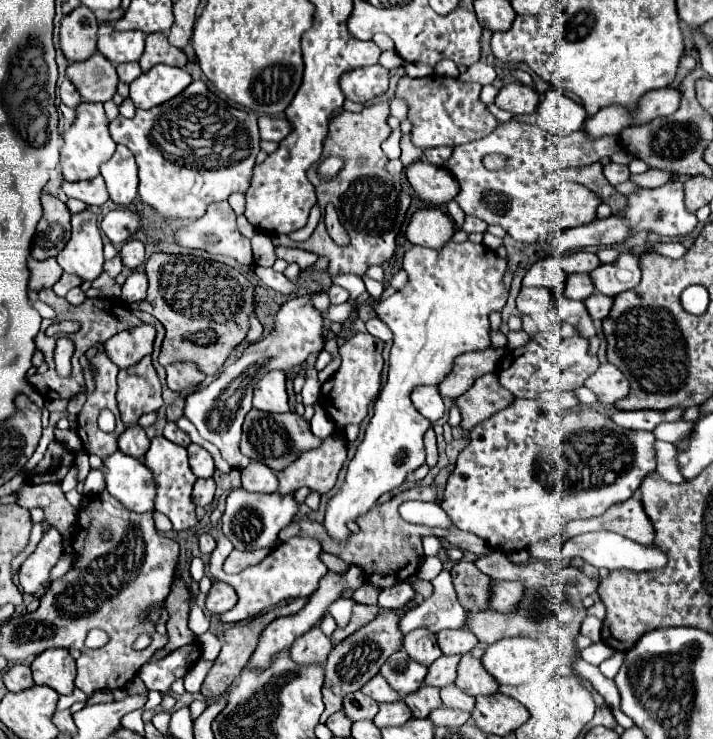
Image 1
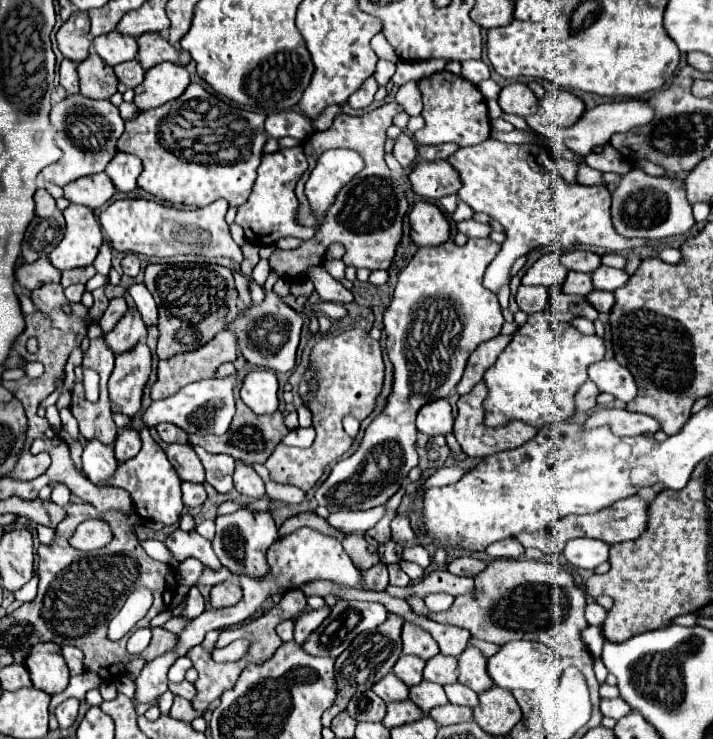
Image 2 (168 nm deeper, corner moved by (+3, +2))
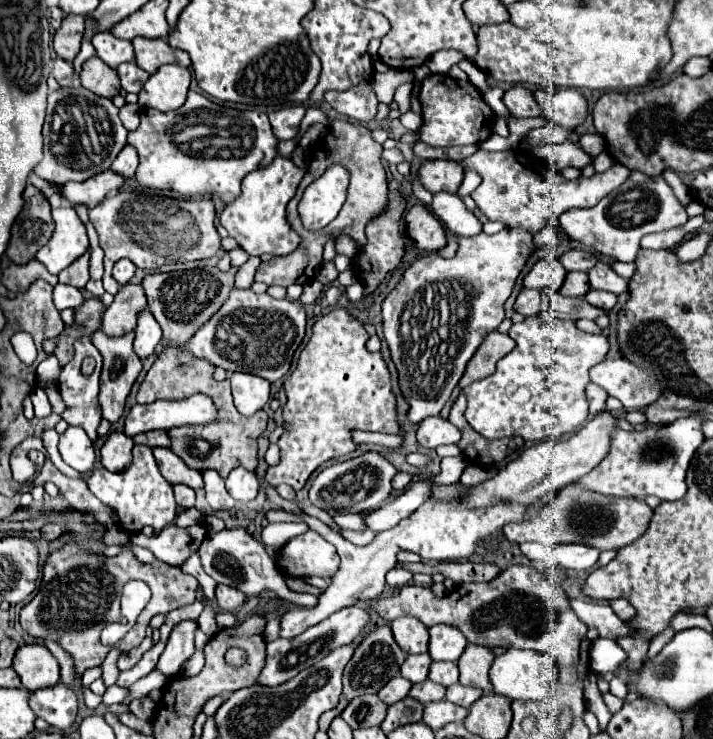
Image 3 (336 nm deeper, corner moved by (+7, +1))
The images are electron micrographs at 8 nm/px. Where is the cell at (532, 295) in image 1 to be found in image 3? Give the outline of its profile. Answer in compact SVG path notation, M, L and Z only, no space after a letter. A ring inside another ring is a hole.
M522 288L522 292L516 298L514 310L522 316L534 316L540 312L540 292L538 290L526 290Z

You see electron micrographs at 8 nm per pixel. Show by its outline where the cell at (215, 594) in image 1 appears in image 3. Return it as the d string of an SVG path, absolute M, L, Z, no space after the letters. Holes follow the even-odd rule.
M224 584L216 586L216 604L220 610L236 610L244 604L244 600L246 596L236 588L230 588Z

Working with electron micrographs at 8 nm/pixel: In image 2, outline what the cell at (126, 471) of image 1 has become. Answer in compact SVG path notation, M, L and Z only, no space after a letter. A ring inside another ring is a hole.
M90 439L84 443L82 469L90 481L98 483L102 479L108 479L114 473L114 467L118 467L118 461L114 459L112 447L100 443L98 439Z

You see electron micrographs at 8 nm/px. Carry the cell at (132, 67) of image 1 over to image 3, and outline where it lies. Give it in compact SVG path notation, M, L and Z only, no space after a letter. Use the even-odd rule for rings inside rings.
M124 62L124 64L120 64L118 68L116 68L116 72L118 72L118 76L120 76L120 82L122 82L122 88L126 90L126 92L140 92L142 90L142 86L146 84L146 80L148 80L148 72L144 72L136 62Z

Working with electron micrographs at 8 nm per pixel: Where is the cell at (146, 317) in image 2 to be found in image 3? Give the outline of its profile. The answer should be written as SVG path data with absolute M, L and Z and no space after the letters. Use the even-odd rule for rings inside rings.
M144 308L138 314L138 326L136 326L134 334L136 334L134 350L140 358L146 358L148 354L152 354L156 344L162 340L162 328L158 328L158 324L148 308Z

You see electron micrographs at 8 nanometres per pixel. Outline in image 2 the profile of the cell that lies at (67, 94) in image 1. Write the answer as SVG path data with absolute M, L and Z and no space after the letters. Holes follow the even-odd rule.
M64 59L60 63L60 85L68 91L68 93L78 93L80 85L78 85L78 73L76 73L76 63L70 59Z

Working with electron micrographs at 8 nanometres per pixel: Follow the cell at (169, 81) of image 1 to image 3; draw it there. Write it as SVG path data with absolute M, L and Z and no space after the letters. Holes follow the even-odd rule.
M166 64L154 72L138 94L140 108L154 110L176 110L184 104L190 88L190 72L178 64Z

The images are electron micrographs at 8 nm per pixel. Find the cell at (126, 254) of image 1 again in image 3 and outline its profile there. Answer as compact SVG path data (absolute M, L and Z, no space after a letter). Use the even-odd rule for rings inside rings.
M118 260L116 264L114 264L114 278L124 286L126 282L130 282L130 278L134 276L134 270L136 270L136 266L130 262L130 260Z

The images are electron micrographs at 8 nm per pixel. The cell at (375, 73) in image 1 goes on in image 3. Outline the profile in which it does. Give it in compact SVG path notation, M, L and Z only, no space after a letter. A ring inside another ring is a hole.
M370 84L346 90L346 92L326 92L326 102L338 110L340 114L346 114L350 118L356 118L360 122L368 122L376 116L378 98L372 92Z

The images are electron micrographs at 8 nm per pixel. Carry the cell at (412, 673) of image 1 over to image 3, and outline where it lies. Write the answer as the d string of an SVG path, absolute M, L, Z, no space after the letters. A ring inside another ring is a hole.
M414 654L414 656L406 656L406 660L400 666L400 674L410 680L412 684L418 684L422 680L428 678L428 666L430 666L432 658L428 654Z

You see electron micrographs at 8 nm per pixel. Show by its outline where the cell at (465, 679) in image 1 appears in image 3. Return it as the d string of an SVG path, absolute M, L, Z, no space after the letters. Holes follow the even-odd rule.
M468 644L466 652L458 658L460 682L464 686L474 686L484 692L492 692L492 684L488 680L488 670L494 660L490 648L482 648L478 644Z

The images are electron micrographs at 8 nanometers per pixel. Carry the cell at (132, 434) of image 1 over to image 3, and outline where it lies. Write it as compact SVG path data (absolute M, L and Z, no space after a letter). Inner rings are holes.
M112 432L108 434L102 450L100 450L100 460L104 464L104 468L112 470L112 472L120 472L124 468L130 466L132 462L132 448L134 448L134 440L130 436L126 436L124 432Z

